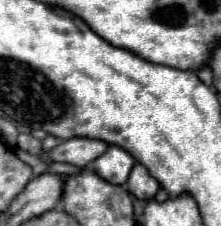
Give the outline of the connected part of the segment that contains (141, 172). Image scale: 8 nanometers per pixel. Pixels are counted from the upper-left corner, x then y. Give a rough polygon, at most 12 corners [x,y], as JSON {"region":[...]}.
{"region":[[142,164],[132,168],[126,186],[140,200],[152,200],[160,184]]}

